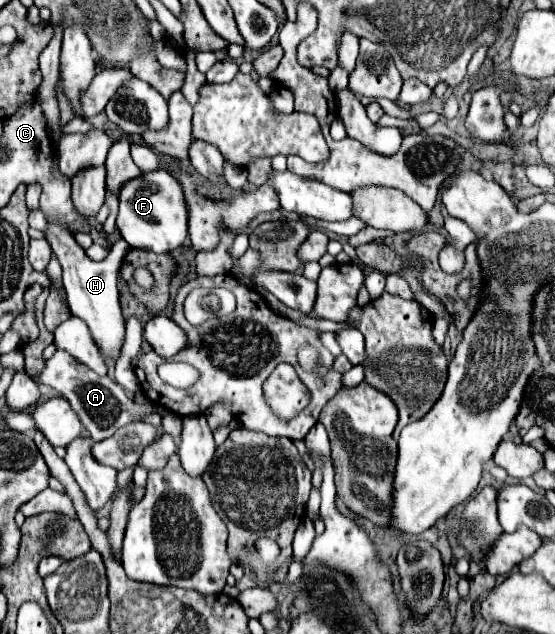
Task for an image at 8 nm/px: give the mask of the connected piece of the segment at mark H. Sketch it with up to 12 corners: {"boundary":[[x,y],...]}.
{"boundary":[[48,225],[70,313],[104,357],[126,339],[118,275],[120,239],[92,261],[76,239]]}

